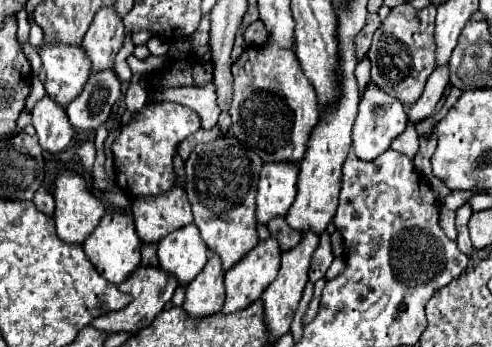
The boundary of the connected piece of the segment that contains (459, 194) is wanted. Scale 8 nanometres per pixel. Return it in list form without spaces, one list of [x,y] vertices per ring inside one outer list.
[[[453,191],[443,201],[443,206],[456,211],[462,204],[464,204],[471,196],[473,192],[467,191]]]

